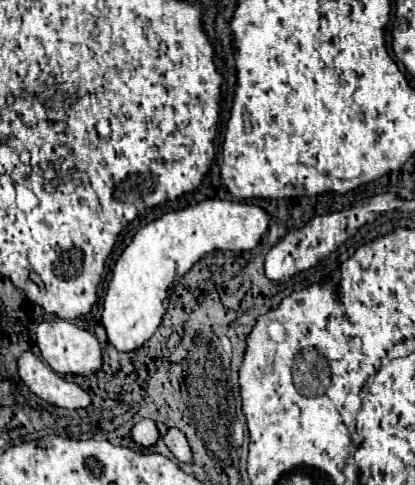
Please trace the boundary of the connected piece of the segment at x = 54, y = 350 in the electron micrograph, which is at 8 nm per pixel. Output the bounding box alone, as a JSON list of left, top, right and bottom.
[37,319,103,377]

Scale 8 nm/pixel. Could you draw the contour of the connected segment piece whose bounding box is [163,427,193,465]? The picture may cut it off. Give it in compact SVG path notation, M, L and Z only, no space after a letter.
M171 427L171 429L167 431L167 435L163 437L163 441L165 441L165 445L169 447L169 451L175 455L175 459L177 459L177 461L181 461L181 463L189 463L189 465L193 463L189 443L187 443L185 435L183 435L179 429Z

